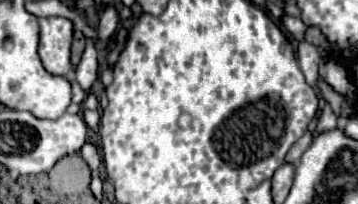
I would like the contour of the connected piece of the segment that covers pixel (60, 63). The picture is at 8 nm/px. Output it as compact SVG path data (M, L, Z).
M39 18L39 56L49 74L71 74L73 66L69 60L71 50L71 36L73 36L73 24L67 18Z

